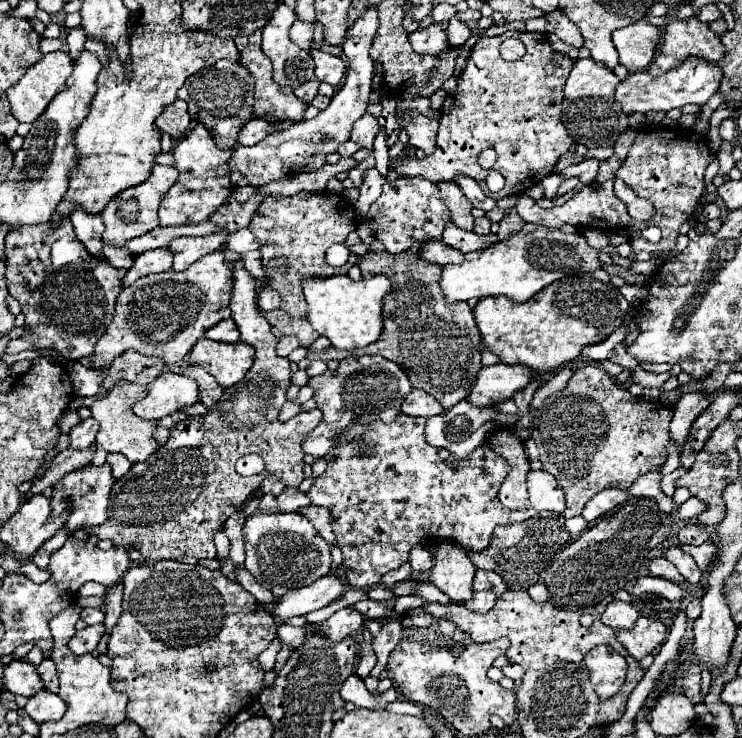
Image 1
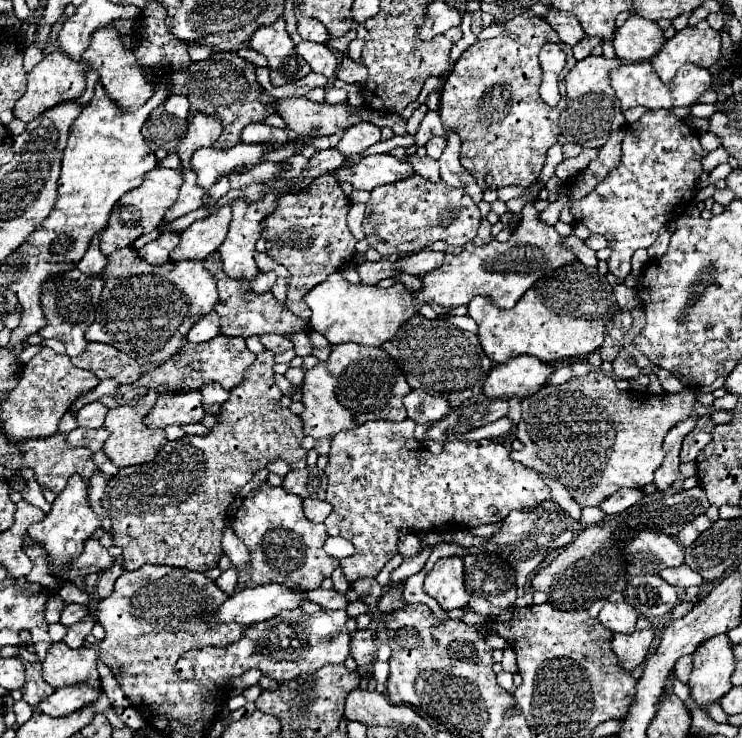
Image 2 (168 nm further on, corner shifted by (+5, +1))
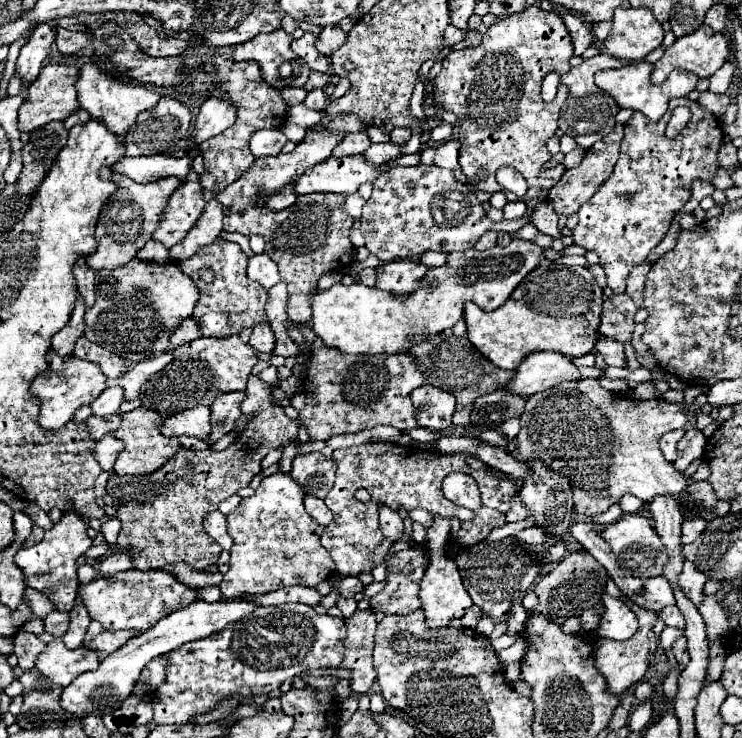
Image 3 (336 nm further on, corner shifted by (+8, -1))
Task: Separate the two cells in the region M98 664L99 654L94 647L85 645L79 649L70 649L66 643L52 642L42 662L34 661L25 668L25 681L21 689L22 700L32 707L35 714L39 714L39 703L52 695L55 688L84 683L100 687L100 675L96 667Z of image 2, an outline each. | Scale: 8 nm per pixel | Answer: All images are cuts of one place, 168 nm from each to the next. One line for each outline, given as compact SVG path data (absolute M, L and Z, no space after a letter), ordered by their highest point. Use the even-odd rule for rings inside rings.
M53 643L41 662L46 683L59 688L77 684L100 687L97 665L99 654L94 647L82 646L70 649L66 643Z
M34 661L25 668L25 681L22 686L22 700L32 707L35 714L39 714L39 703L54 693L55 687L46 683L42 673L41 661Z

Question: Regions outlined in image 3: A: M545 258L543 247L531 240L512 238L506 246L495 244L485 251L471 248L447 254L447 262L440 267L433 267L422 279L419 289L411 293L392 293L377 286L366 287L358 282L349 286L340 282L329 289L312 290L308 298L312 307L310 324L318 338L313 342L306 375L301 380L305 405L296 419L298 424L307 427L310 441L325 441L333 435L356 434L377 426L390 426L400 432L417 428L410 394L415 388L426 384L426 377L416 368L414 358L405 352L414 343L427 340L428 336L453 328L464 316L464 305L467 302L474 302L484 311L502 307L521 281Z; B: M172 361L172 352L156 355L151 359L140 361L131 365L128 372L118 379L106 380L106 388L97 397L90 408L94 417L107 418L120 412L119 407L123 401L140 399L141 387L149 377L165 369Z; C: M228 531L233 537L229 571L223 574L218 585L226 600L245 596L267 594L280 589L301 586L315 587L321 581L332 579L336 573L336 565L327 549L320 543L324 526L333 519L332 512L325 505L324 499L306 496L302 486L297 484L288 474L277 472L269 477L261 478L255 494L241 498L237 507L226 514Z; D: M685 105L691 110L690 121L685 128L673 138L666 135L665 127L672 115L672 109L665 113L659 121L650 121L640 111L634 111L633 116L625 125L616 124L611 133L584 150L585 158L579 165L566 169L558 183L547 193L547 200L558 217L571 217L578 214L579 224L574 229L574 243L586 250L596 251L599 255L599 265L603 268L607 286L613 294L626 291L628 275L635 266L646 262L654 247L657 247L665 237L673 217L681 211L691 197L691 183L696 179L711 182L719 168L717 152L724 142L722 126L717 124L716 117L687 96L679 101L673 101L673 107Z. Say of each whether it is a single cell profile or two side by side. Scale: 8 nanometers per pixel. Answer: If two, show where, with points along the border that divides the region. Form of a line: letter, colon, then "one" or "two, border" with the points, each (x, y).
A: two, border (319, 337), (324, 344), (348, 353), (404, 353)
B: two, border (106, 388), (111, 385), (117, 385), (123, 391), (124, 400)
C: two, border (305, 495), (303, 497), (304, 510), (323, 526)
D: two, border (623, 125), (619, 155), (613, 169), (578, 208), (578, 213)

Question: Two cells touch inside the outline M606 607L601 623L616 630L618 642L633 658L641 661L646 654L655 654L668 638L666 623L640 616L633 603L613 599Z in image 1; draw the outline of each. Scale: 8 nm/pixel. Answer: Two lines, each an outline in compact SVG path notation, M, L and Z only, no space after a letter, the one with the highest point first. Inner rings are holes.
M613 599L609 602L603 614L600 615L601 623L614 630L632 628L640 618L639 612L634 608L633 603L628 604L621 600Z
M640 616L632 628L616 630L616 638L633 658L640 660L646 654L656 653L669 635L666 623Z

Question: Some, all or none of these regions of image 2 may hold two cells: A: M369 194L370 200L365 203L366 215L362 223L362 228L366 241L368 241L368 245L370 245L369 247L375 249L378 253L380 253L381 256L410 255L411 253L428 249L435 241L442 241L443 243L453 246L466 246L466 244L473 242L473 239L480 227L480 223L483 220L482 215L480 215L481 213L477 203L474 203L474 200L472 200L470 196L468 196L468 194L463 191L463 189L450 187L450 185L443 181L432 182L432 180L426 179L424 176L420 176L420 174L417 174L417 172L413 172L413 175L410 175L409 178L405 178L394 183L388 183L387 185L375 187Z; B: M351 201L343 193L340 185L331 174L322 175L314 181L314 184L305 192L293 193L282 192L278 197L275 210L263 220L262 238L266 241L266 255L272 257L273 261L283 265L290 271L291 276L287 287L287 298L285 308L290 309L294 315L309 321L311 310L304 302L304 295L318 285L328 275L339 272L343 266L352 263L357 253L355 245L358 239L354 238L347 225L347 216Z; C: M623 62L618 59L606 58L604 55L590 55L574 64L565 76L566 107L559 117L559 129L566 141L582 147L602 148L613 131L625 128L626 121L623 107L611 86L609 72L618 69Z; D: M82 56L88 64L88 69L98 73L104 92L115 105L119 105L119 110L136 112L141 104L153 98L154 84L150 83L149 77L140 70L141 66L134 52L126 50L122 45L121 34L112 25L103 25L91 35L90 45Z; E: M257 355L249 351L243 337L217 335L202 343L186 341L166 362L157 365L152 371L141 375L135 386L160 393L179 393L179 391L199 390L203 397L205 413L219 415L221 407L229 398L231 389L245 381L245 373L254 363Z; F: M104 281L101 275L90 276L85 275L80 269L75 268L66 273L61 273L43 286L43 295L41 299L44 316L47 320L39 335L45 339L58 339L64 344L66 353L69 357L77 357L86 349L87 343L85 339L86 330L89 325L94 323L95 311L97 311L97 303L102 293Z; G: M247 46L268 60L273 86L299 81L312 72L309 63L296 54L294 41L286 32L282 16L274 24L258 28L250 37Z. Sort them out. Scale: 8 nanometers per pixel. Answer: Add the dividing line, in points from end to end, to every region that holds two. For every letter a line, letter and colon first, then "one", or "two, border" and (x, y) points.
A: one
B: one
C: one
D: one
E: two, border (199, 390), (206, 383), (217, 382), (228, 392)
F: one
G: one

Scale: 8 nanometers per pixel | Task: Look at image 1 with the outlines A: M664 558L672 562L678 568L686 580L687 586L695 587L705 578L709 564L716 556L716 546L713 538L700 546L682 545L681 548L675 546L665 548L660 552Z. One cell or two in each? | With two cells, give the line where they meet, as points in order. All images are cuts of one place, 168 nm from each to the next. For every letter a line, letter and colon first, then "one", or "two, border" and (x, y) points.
A: two, border (680, 548), (694, 559), (694, 562), (703, 573)

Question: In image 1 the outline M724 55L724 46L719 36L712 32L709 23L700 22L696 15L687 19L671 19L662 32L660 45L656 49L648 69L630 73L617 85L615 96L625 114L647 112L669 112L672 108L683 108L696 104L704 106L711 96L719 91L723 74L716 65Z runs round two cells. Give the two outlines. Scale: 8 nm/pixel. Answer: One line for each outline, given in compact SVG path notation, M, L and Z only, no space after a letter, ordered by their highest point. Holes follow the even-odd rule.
M696 15L687 19L671 19L665 26L665 31L662 32L660 45L656 49L648 71L651 76L659 77L681 64L689 56L704 58L711 63L716 63L723 58L723 55L724 46L721 39L712 32L709 23L700 22Z
M689 56L681 64L668 70L659 77L649 74L648 69L642 72L630 73L622 82L617 85L615 96L625 114L647 112L669 112L672 108L683 108L686 105L696 104L704 106L711 96L719 91L723 74L716 63L711 63L704 58Z

